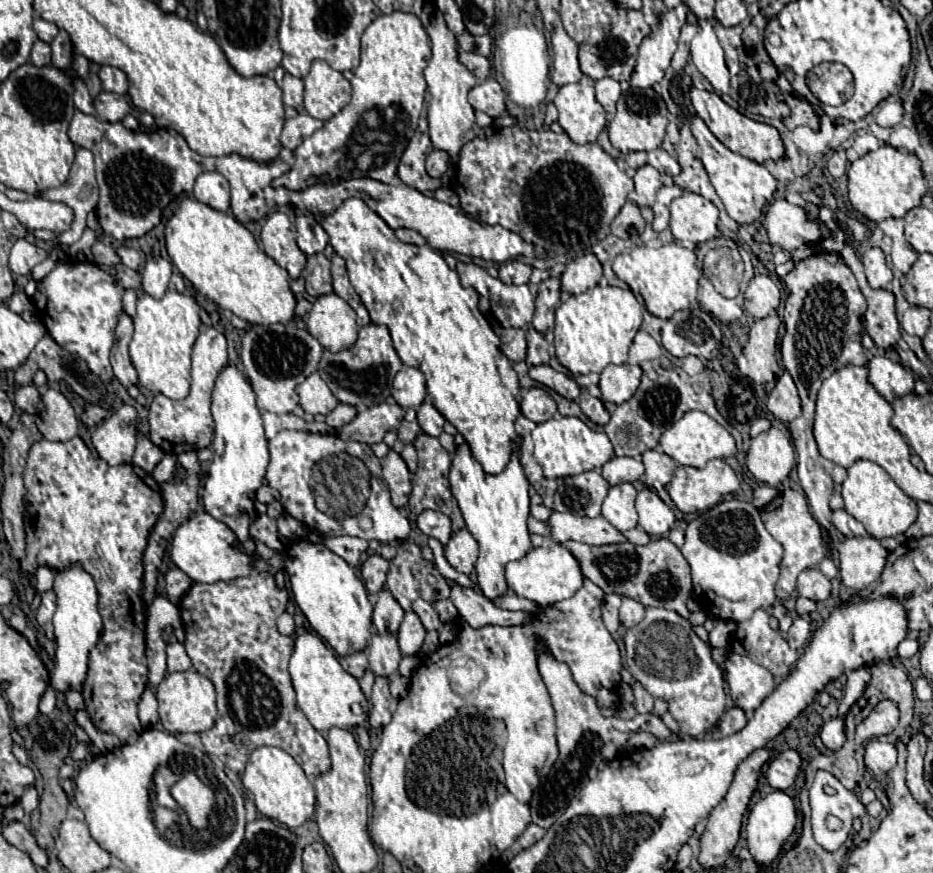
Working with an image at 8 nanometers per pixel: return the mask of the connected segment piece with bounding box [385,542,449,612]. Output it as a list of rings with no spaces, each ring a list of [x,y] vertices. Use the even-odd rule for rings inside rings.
[[[403,542],[397,548],[397,556],[393,560],[389,560],[389,574],[387,574],[387,584],[385,586],[393,592],[393,596],[401,604],[401,608],[407,610],[407,612],[411,610],[411,604],[417,598],[423,598],[427,602],[449,598],[449,584],[447,584],[447,580],[439,574],[439,570],[435,568],[433,562],[427,562],[421,556],[419,546],[413,544],[413,542]]]

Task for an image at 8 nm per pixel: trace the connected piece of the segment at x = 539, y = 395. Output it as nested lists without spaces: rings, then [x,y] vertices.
[[[529,388],[523,392],[521,412],[525,418],[541,424],[557,414],[557,404],[545,388]]]

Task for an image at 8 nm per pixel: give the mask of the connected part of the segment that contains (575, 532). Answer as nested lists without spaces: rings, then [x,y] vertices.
[[[551,510],[547,524],[551,530],[553,542],[577,540],[577,542],[585,542],[585,544],[593,544],[593,546],[625,542],[623,534],[615,526],[611,526],[603,516],[581,518],[581,516],[561,514],[557,510]]]

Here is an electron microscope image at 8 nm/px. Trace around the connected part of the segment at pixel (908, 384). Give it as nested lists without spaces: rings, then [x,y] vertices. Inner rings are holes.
[[[873,356],[867,368],[869,368],[869,382],[887,402],[893,402],[893,398],[901,398],[901,394],[913,392],[915,376],[913,372],[907,372],[901,364],[885,356]]]

